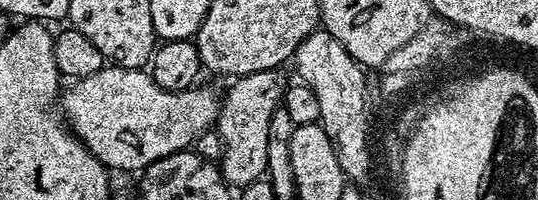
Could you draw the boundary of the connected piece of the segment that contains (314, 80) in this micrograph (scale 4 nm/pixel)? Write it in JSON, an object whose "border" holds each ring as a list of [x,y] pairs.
{"border":[[[326,30],[311,32],[309,38],[297,46],[294,64],[299,71],[298,79],[308,84],[313,94],[317,94],[317,102],[321,105],[319,118],[325,134],[329,134],[333,142],[344,177],[351,182],[365,179],[373,167],[367,132],[367,80],[363,77],[364,69]]]}

